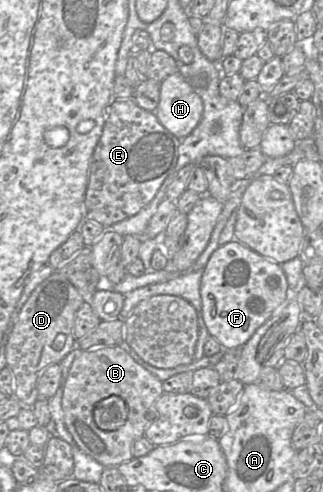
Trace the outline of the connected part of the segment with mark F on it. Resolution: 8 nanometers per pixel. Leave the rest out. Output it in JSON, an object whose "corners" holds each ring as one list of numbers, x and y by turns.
{"corners":[[233,240,217,248,203,269,200,285,202,317,211,337,225,350,240,349,290,297,280,264]]}

